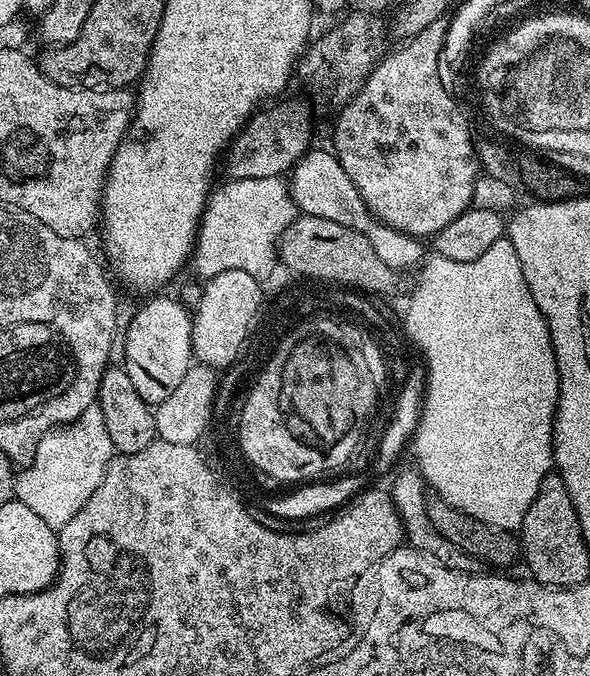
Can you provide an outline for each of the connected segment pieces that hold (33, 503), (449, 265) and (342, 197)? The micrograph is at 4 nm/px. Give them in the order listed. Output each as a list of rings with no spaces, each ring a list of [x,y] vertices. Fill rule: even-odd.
[[[91,404],[75,422],[52,428],[43,436],[35,457],[17,475],[15,495],[48,526],[61,529],[101,484],[114,455],[100,404]]]
[[[501,238],[480,258],[474,261],[458,262],[450,258],[434,254],[431,261],[426,263],[418,272],[418,290],[411,299],[412,312],[408,312],[402,318],[403,331],[409,341],[420,347],[423,363],[427,367],[427,387],[424,389],[424,403],[420,414],[420,420],[414,435],[416,442],[416,460],[418,471],[424,477],[427,487],[432,488],[439,499],[444,500],[450,506],[462,510],[475,520],[486,522],[497,530],[516,530],[526,518],[526,510],[530,510],[530,502],[538,494],[542,486],[542,478],[546,478],[553,471],[552,458],[552,423],[556,421],[556,403],[560,393],[560,375],[556,365],[554,346],[550,338],[550,330],[542,310],[534,302],[534,298],[528,289],[526,278],[522,274],[522,262],[518,262],[518,250],[507,238]]]
[[[309,149],[292,169],[288,180],[292,200],[303,215],[327,218],[352,231],[369,231],[374,236],[380,236],[381,225],[375,222],[365,205],[365,200],[358,193],[358,188],[350,181],[350,176],[346,174],[346,170],[343,170],[335,153],[326,150]]]

